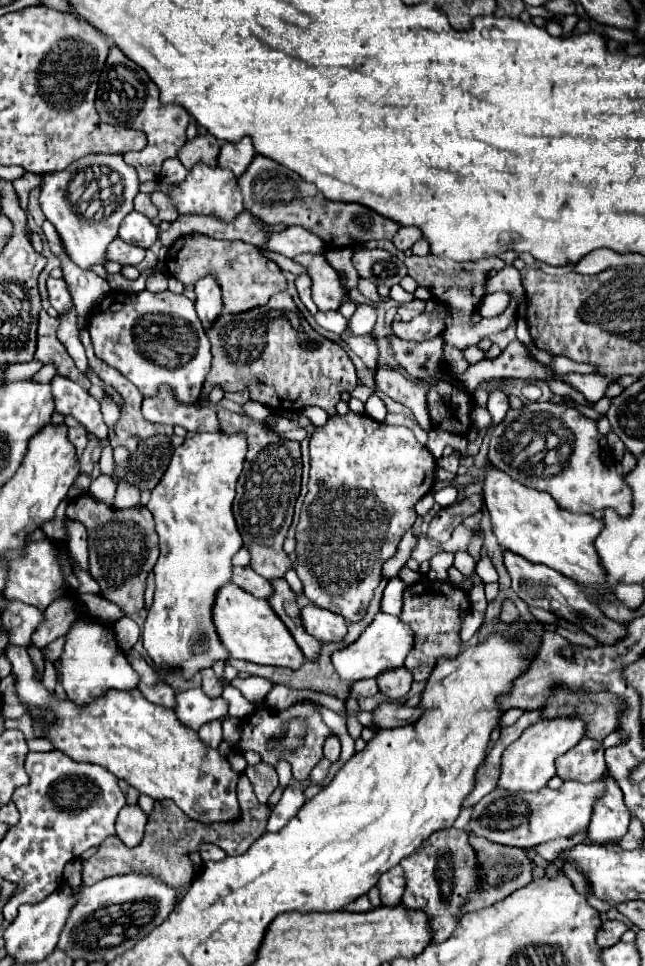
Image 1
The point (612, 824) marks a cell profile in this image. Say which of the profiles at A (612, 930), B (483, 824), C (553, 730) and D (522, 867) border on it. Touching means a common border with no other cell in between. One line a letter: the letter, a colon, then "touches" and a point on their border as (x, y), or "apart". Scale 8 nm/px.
A: apart
B: touches (595, 804)
C: apart
D: apart

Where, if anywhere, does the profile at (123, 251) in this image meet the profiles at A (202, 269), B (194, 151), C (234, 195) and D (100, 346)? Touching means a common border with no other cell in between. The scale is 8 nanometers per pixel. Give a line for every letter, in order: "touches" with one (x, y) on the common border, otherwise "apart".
A: apart
B: apart
C: apart
D: apart

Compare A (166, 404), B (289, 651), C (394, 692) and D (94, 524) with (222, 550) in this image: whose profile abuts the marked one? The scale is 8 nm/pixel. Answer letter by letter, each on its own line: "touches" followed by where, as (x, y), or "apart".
A: touches (207, 432)
B: touches (214, 623)
C: apart
D: touches (157, 535)

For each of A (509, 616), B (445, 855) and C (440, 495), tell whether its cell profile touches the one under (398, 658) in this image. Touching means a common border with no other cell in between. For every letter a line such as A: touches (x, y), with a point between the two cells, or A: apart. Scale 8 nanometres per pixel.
A: apart
B: apart
C: apart

